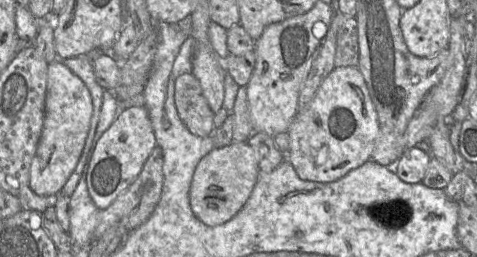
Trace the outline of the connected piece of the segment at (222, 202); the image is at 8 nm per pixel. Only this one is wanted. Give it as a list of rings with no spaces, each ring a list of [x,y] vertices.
[[[232,142],[231,144],[225,147],[212,149],[207,155],[205,155],[199,161],[199,163],[197,164],[195,168],[194,174],[193,174],[190,191],[189,191],[190,206],[191,206],[193,213],[201,222],[203,222],[207,226],[215,226],[215,225],[220,225],[220,224],[227,222],[228,220],[233,218],[245,205],[245,203],[249,199],[254,189],[255,184],[257,183],[259,174],[260,174],[260,169],[258,166],[258,160],[256,157],[256,153],[248,142]]]

